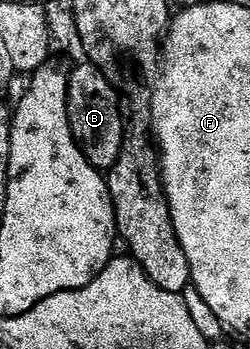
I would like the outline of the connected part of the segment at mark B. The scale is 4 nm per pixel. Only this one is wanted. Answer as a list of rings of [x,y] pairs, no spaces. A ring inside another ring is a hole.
[[[89,60],[83,61],[83,66],[76,67],[74,71],[71,69],[68,77],[70,79],[68,84],[68,120],[72,128],[72,136],[76,140],[80,152],[84,152],[88,164],[92,164],[97,170],[108,172],[116,164],[116,160],[120,156],[120,148],[124,144],[126,124],[122,116],[122,103],[118,91],[106,79],[104,72],[100,72],[100,68],[96,68]]]

